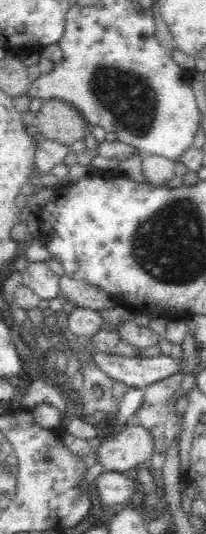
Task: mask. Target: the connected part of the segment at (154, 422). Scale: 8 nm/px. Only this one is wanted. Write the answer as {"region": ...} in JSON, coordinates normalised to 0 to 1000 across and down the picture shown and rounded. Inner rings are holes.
{"region":[[[845,699],[816,708],[704,725],[684,762],[660,768],[612,794],[684,794],[728,809],[757,846],[801,846],[869,826],[864,813],[883,805],[883,785],[840,775],[854,749],[816,753],[835,740],[874,727],[893,700]]]}

